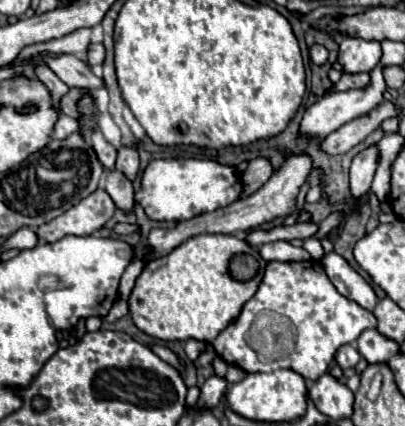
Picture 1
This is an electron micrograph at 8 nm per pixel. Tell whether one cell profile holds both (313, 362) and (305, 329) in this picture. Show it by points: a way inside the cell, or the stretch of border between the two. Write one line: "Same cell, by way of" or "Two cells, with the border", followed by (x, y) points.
Same cell, by way of (309, 361)

